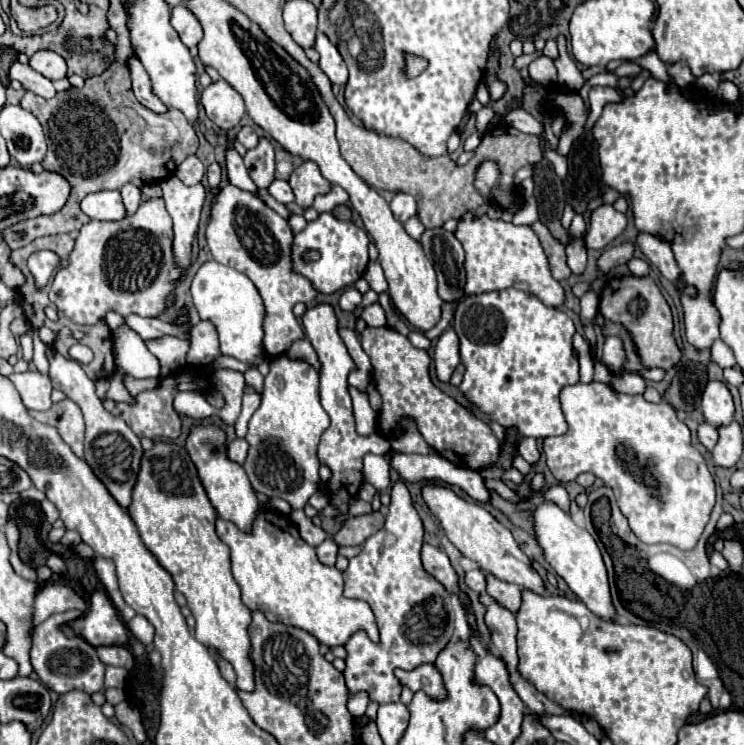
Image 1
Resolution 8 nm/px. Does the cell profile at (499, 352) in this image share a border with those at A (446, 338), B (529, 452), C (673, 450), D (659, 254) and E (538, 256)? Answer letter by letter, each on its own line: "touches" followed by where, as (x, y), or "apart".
A: touches (458, 343)
B: touches (528, 436)
C: touches (562, 412)
D: apart
E: touches (519, 290)

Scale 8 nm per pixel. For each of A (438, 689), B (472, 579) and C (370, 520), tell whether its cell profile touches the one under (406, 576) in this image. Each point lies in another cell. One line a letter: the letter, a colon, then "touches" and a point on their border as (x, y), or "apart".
A: touches (407, 668)
B: apart
C: touches (375, 532)

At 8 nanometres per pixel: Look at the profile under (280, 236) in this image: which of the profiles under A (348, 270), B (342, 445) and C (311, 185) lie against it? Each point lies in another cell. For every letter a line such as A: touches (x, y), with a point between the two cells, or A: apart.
A: touches (298, 272)
B: touches (302, 328)
C: apart

